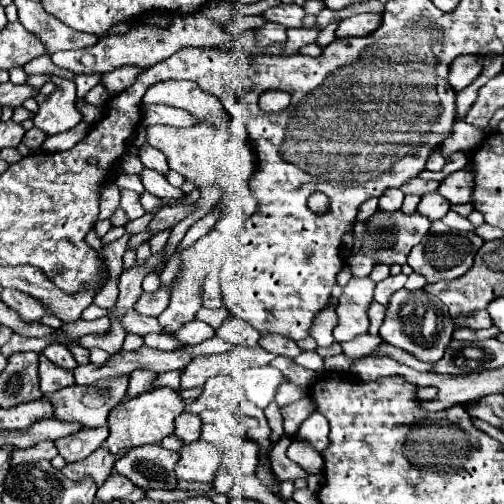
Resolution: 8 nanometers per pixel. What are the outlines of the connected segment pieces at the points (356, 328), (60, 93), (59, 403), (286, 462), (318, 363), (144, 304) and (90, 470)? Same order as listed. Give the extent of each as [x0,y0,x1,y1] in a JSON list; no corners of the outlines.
[[333,277,375,343],[33,75,81,136],[45,375,129,427],[271,437,309,481],[293,351,323,371],[135,285,171,317],[61,447,119,485]]

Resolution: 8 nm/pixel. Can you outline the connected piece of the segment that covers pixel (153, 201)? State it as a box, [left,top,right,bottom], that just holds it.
[141,191,163,212]

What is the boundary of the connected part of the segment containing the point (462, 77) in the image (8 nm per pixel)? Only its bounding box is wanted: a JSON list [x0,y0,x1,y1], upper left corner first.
[449,55,483,91]

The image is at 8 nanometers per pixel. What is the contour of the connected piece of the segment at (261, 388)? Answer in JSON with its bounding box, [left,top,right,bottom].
[243,365,285,409]

